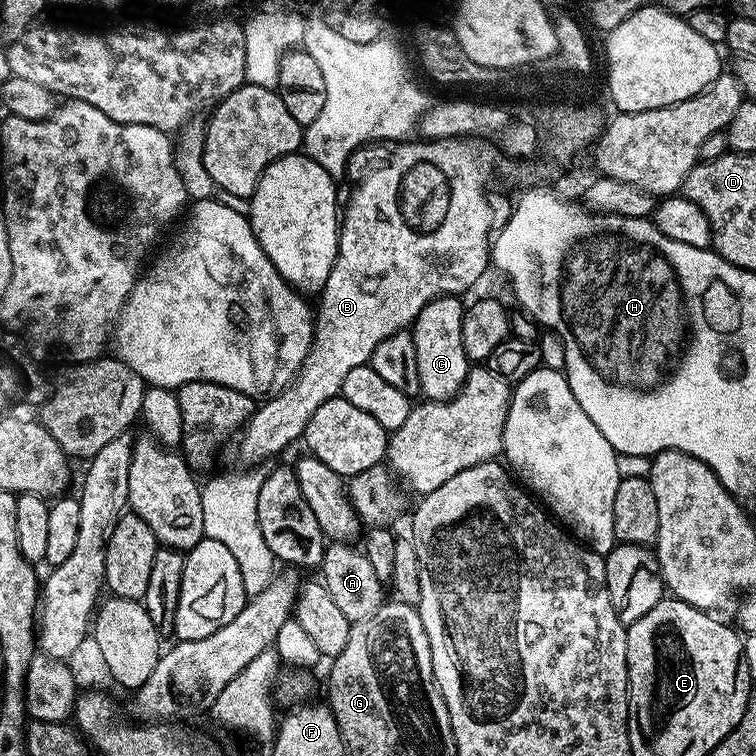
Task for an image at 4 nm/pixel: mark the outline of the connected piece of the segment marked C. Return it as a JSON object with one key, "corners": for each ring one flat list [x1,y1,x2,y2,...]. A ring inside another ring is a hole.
{"corners":[[440,296,431,300,418,314,410,329,418,350,420,391,430,400,448,400,457,396,466,382,470,361,462,344,462,318,466,307,460,296]]}

